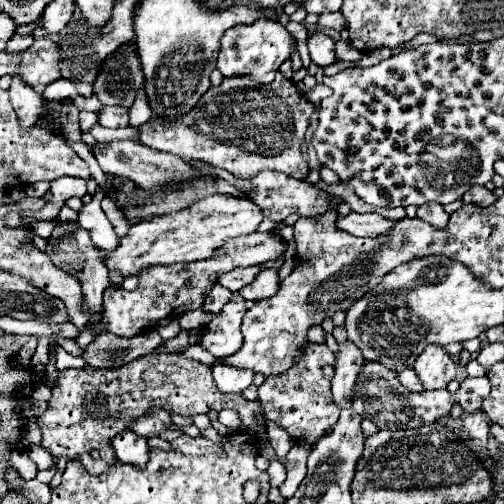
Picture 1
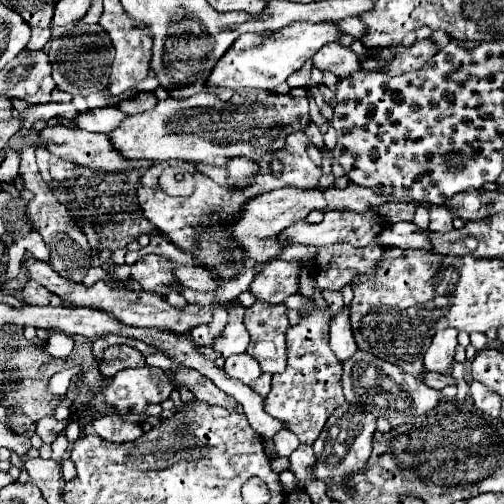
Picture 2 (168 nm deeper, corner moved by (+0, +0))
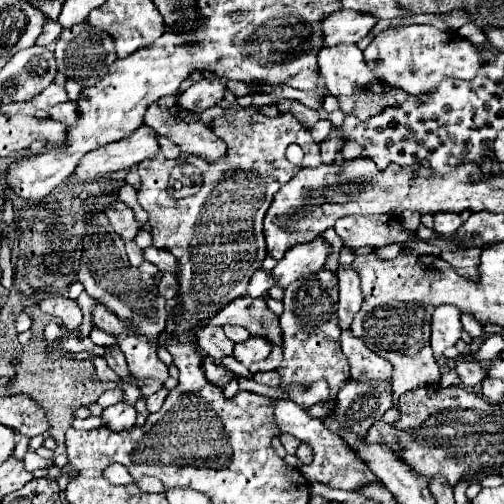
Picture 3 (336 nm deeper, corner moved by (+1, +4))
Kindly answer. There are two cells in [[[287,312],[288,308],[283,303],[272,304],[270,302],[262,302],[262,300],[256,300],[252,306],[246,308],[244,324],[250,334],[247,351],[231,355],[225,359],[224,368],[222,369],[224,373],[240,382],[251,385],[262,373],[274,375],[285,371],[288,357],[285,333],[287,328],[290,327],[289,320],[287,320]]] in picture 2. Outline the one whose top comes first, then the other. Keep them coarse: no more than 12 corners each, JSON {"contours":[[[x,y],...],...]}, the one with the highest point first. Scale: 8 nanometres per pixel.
{"contours":[[[256,300],[245,309],[247,354],[262,373],[285,371],[288,308]],[[247,352],[225,359],[222,370],[251,385],[262,374],[259,361]]]}

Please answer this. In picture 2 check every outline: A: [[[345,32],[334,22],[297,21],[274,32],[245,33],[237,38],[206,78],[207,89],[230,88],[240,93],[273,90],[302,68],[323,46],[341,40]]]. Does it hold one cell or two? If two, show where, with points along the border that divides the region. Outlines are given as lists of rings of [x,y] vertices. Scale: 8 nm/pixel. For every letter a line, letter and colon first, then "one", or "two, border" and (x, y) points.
A: one

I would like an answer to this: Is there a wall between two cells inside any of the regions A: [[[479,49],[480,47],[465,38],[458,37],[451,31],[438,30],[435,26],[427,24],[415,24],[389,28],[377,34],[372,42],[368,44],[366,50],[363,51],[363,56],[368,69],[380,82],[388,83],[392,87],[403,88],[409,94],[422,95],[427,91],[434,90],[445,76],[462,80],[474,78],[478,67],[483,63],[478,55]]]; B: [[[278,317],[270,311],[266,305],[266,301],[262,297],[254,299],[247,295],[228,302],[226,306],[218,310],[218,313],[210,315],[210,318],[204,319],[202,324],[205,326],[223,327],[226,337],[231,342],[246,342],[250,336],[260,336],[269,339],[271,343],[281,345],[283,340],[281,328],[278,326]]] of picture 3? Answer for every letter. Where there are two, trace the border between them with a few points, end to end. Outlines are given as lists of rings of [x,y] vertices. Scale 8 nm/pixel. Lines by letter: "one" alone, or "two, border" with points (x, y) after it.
A: one
B: two, border (223, 327), (227, 324), (241, 325), (251, 335)

